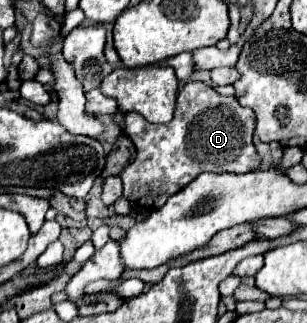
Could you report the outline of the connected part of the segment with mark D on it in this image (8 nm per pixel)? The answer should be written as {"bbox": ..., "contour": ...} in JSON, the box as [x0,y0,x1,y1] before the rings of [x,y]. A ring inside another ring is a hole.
{"bbox":[120,82,260,210],"contour":[[[188,82],[178,98],[176,98],[176,110],[174,118],[168,124],[152,124],[144,120],[138,112],[130,112],[124,116],[124,132],[132,138],[136,146],[136,158],[134,162],[120,174],[124,182],[124,196],[130,198],[132,206],[144,206],[148,210],[160,208],[170,196],[180,192],[194,176],[202,172],[250,172],[256,170],[260,164],[260,156],[252,144],[256,118],[250,108],[244,108],[238,104],[236,98],[228,98],[218,94],[214,88],[206,86],[204,82]]]}

